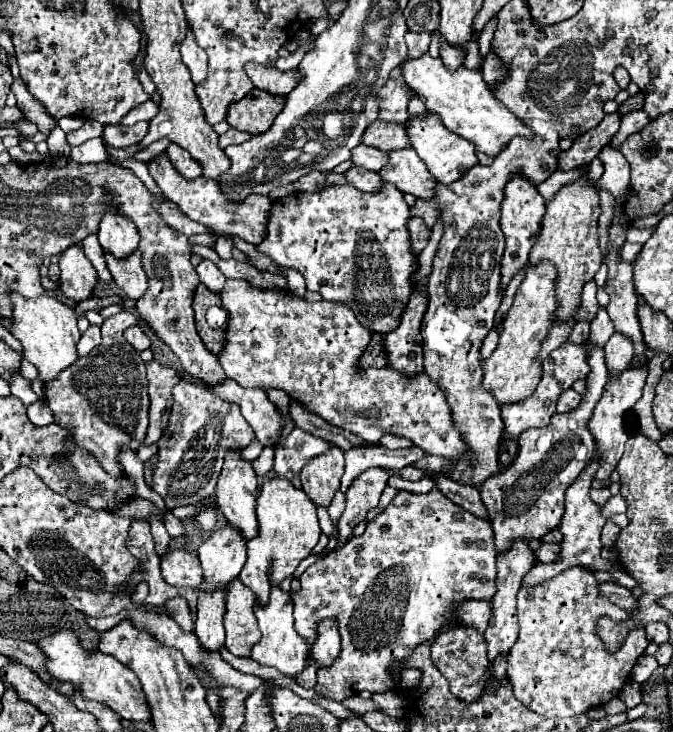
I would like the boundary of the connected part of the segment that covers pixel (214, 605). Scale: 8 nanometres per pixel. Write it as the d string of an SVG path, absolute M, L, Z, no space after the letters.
M216 589L214 593L198 593L198 611L196 611L196 629L194 635L198 637L202 649L216 653L224 645L224 599L222 589Z

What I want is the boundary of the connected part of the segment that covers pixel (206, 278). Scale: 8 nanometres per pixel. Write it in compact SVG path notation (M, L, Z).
M204 259L198 267L196 267L198 275L200 275L200 281L214 293L220 293L222 287L224 287L224 281L226 277L222 275L222 271L216 267L216 263L212 263L210 259Z

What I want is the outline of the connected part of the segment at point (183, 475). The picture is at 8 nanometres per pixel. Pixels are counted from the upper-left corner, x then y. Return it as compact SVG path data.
M180 379L180 383L172 389L172 399L170 421L156 443L158 461L154 467L152 485L152 489L164 499L168 511L174 507L194 505L214 495L218 483L214 475L220 469L226 451L244 449L254 441L254 431L250 431L250 425L238 411L238 405L228 403L202 387L196 387L192 381Z

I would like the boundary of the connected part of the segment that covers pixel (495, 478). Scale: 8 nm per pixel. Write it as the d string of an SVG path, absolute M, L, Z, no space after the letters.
M586 343L590 351L590 375L586 379L588 393L582 397L578 409L570 413L556 413L548 427L542 429L526 429L518 437L518 455L510 467L502 467L500 473L492 475L482 483L480 497L488 511L488 519L494 529L494 549L496 555L504 555L510 551L514 541L538 541L548 531L556 529L564 515L564 491L574 483L574 479L582 473L588 461L574 459L574 443L582 443L588 447L588 453L594 455L596 443L588 429L588 421L592 417L594 405L598 403L606 379L608 367L604 361L604 351Z

